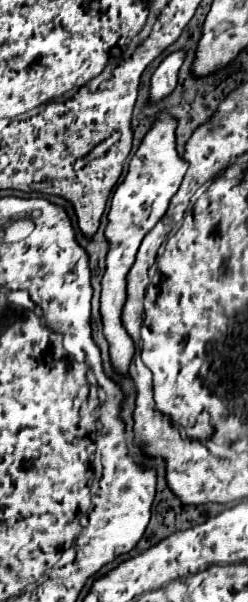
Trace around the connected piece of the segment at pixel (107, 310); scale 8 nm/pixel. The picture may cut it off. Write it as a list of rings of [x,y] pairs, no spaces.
[[[159,112],[155,116],[139,150],[135,152],[135,156],[129,162],[129,170],[127,170],[123,184],[119,184],[113,194],[111,210],[107,214],[109,222],[105,228],[105,238],[109,242],[109,250],[107,250],[107,260],[105,260],[107,270],[101,280],[101,284],[103,284],[101,316],[103,316],[103,332],[111,346],[109,348],[111,362],[115,366],[115,370],[121,374],[125,374],[129,370],[129,362],[135,352],[133,340],[121,324],[121,310],[125,304],[125,276],[135,262],[135,254],[137,254],[141,240],[161,220],[161,216],[165,214],[165,210],[169,206],[169,200],[179,190],[179,184],[187,172],[187,162],[183,162],[175,150],[175,128],[177,128],[175,116],[171,116],[167,112]]]

